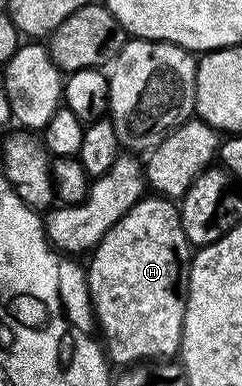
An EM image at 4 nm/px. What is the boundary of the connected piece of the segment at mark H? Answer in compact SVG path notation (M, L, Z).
M146 195L141 201L137 201L133 207L115 223L104 235L104 239L93 250L86 282L90 285L90 306L94 308L94 321L102 328L101 340L104 342L104 352L115 366L130 367L135 363L146 363L151 359L170 359L182 348L182 328L184 327L184 311L186 310L186 294L184 290L190 284L190 263L192 260L192 246L186 238L186 228L182 226L182 215L179 206L173 200L161 195Z

